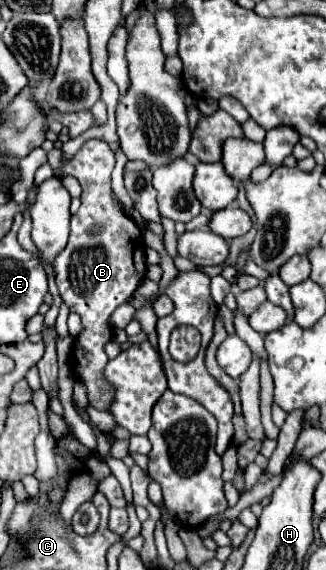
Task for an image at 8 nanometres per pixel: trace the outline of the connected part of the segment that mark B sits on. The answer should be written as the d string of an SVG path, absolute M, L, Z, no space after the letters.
M92 138L84 142L78 154L64 166L60 166L60 150L54 148L48 152L48 162L54 168L54 176L74 176L82 186L82 206L70 218L70 240L54 258L52 266L64 304L70 308L70 312L76 312L84 324L84 330L74 340L70 356L72 372L84 380L90 404L98 410L108 410L108 402L112 402L112 386L104 384L100 378L108 362L104 344L112 338L108 318L120 304L130 300L146 276L144 238L136 222L116 206L110 186L114 152L104 140Z

